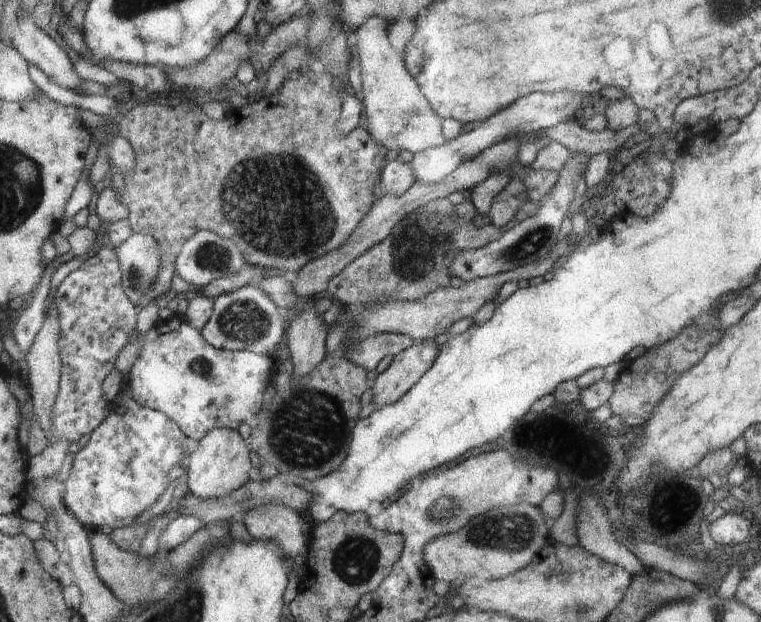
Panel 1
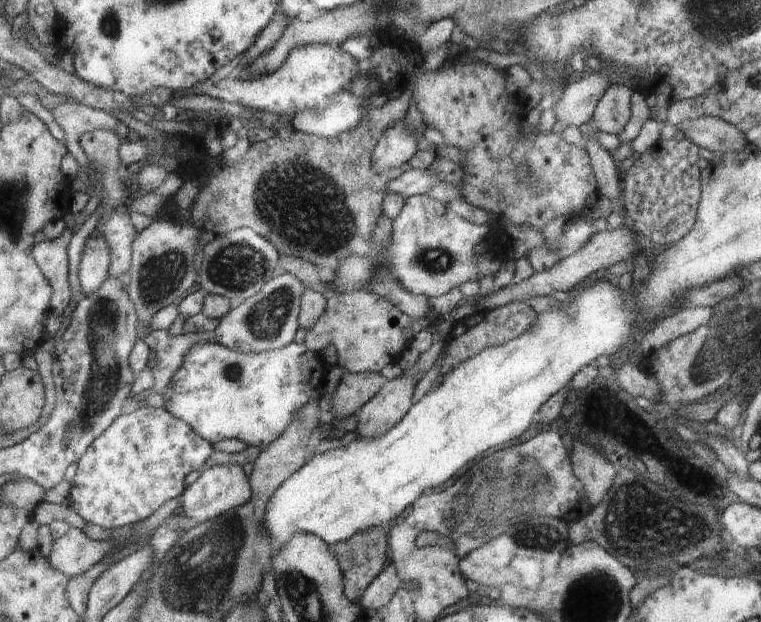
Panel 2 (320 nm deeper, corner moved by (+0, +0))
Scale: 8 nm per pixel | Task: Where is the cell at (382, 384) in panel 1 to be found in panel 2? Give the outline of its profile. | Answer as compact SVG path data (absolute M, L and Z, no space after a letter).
M404 372L398 378L386 382L385 387L366 402L358 412L357 434L361 438L384 436L395 428L410 411L414 390L414 374Z

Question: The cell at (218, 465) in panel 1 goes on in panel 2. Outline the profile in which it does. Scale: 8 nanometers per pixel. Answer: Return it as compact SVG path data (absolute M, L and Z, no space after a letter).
M232 463L222 464L202 471L198 480L187 486L186 491L182 492L181 509L186 513L185 518L191 523L200 523L221 516L234 508L242 507L250 500L250 486L242 468Z

